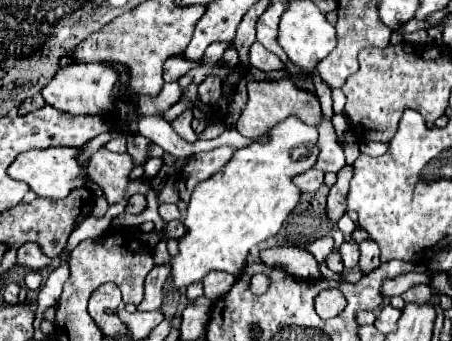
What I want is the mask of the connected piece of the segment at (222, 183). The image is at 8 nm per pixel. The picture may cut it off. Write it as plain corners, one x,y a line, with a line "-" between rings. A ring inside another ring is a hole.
289,116
281,124
273,126
273,130
267,130
265,136
267,140
259,138
253,140
249,146
235,150
231,160
217,174
213,174
213,178
201,182
193,190
187,216
183,220
187,226
187,234
179,240
179,254
171,262
171,276
177,288
187,288
193,282
201,282
203,276
211,270
223,270
237,276
241,272
241,266
245,266
249,250
259,242
275,236
285,218
297,206
301,190
293,184
293,178
313,168
313,164
317,162
317,128

